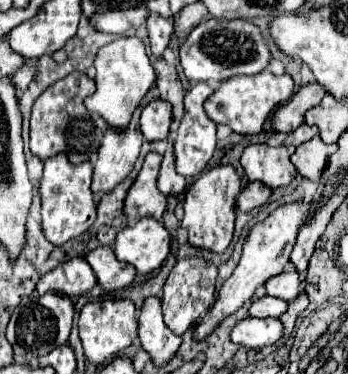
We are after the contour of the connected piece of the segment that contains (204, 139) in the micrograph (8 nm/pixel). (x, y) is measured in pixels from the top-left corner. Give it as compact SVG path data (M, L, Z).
M198 82L196 86L192 86L188 90L188 94L184 98L186 112L180 122L176 142L174 142L174 156L176 156L176 172L186 178L202 174L206 170L208 160L212 158L212 154L216 150L216 124L204 112L204 100L210 96L210 92L214 92L214 88L210 84Z

